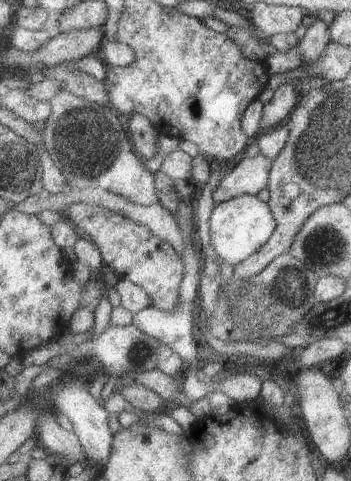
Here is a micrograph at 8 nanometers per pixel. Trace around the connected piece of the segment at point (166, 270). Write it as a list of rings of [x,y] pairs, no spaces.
[[[73,202],[66,211],[65,217],[74,224],[79,234],[87,236],[88,240],[97,247],[105,268],[114,271],[119,279],[127,279],[143,289],[148,299],[151,299],[151,306],[155,307],[158,313],[172,311],[172,308],[177,304],[179,296],[178,286],[184,273],[184,264],[182,263],[181,256],[171,248],[170,244],[167,244],[167,241],[155,236],[147,226],[139,225],[130,218],[111,212],[109,209],[101,208],[99,205]]]

